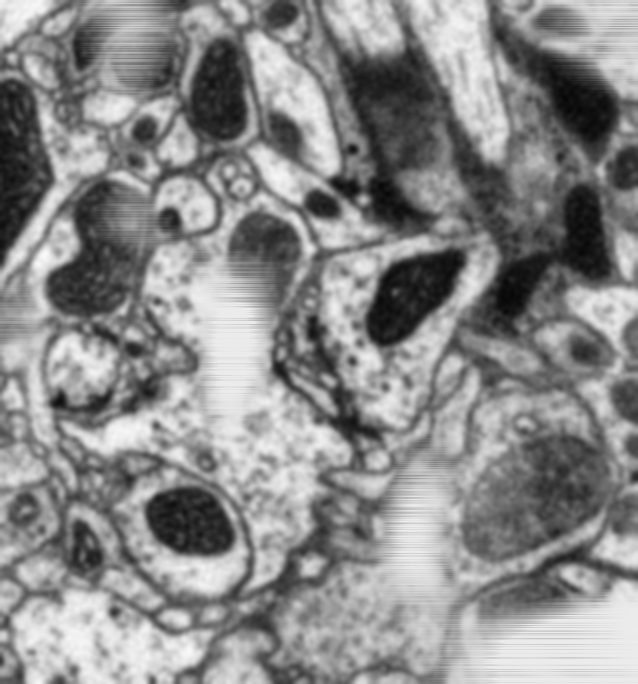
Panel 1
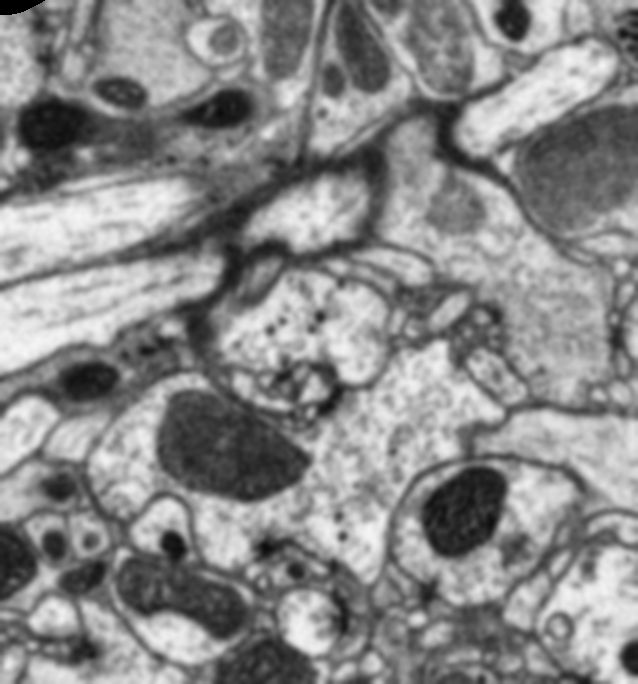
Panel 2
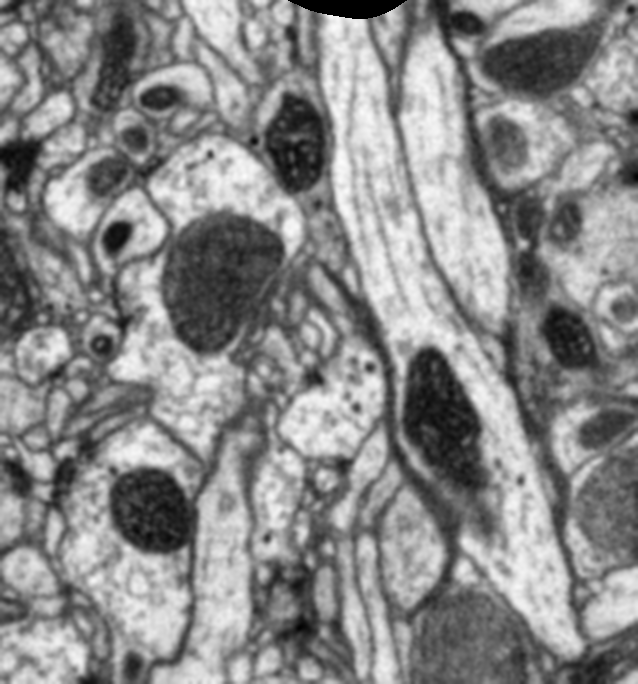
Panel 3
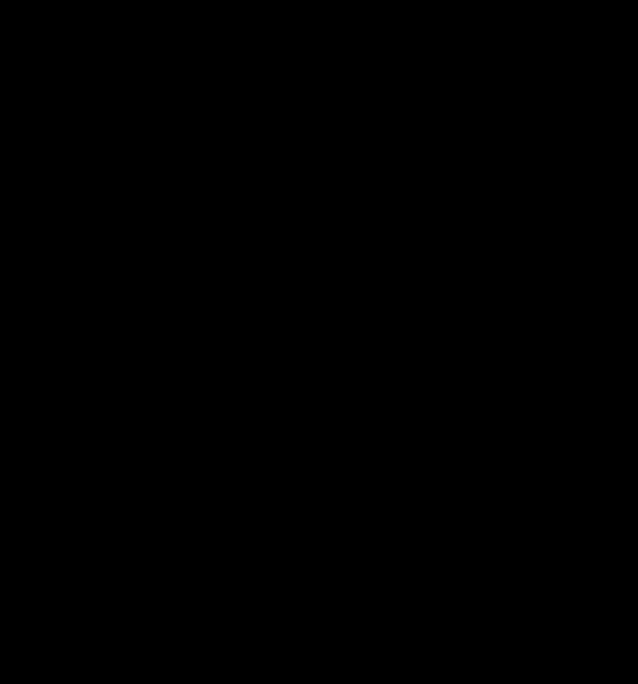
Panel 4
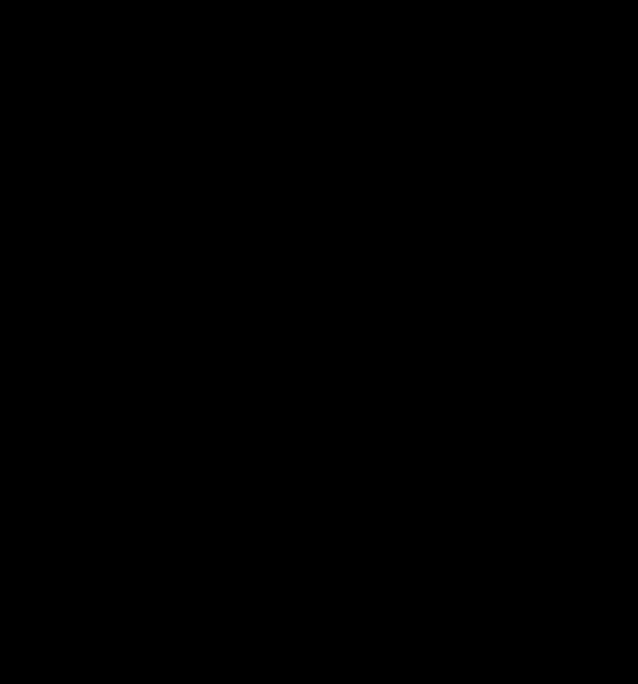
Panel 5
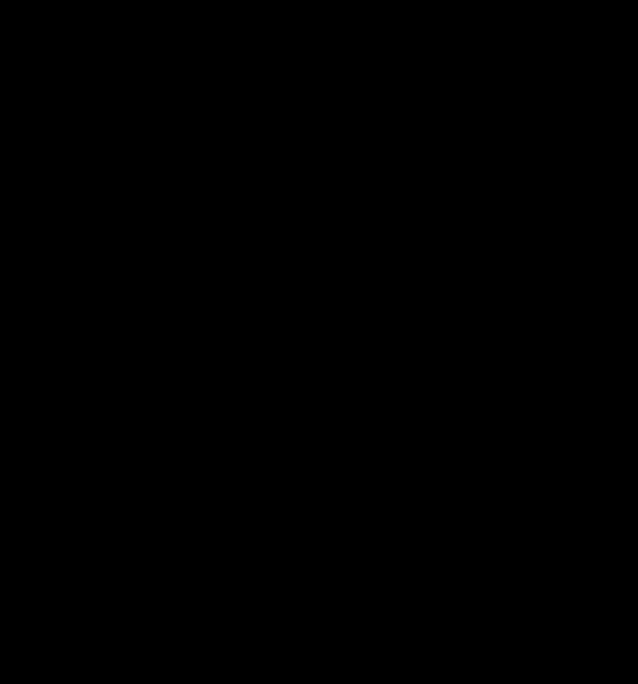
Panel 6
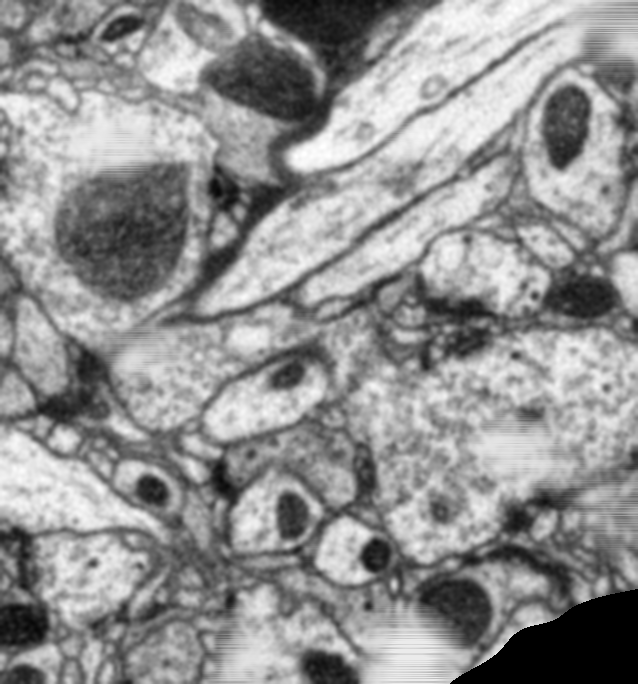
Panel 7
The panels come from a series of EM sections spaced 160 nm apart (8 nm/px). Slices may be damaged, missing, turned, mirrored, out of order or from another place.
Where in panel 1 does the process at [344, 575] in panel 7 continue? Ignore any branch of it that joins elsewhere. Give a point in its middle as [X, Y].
[183, 205]

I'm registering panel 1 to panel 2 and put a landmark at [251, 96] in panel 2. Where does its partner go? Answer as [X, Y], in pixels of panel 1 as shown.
[610, 312]

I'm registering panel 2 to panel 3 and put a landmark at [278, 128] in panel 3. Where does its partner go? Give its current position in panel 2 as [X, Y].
[75, 403]

